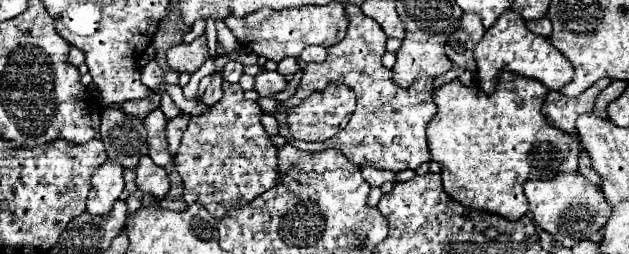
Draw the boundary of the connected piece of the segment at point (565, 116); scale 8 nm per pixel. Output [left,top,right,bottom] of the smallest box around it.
[542,78,612,134]

